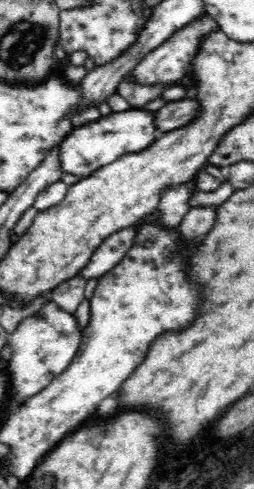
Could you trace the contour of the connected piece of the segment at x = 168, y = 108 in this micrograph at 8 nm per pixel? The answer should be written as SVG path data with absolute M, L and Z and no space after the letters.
M180 99L167 102L162 108L154 112L156 129L166 133L170 130L178 130L186 124L190 124L198 116L198 99Z

